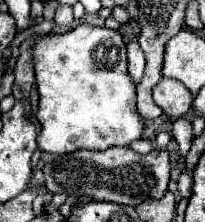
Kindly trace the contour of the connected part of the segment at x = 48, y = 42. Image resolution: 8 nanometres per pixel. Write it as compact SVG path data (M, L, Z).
M77 26L67 34L41 36L35 44L39 88L39 148L51 154L107 150L143 138L145 120L135 108L135 82L127 70L127 50L117 30Z

